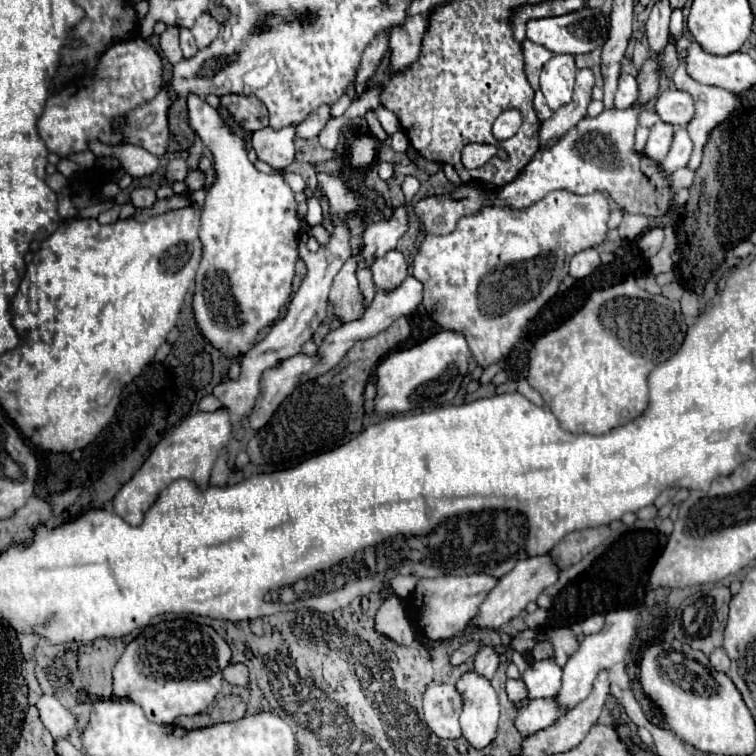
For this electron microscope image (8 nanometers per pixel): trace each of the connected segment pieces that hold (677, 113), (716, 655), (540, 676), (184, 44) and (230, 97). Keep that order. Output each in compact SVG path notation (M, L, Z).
M669 88L655 98L655 114L673 126L685 126L693 118L693 98L687 92Z
M717 648L717 650L709 656L709 660L711 660L711 664L713 664L713 668L715 668L717 672L727 672L727 670L729 670L729 658L727 658L727 654L725 654L723 648Z
M547 658L547 660L539 660L533 662L525 672L523 672L523 682L529 690L529 698L549 698L549 696L557 696L557 692L561 690L561 674L563 668L555 662L555 658Z
M181 28L181 48L183 48L183 56L185 58L191 58L197 54L197 44L195 44L195 38L193 34L187 30L187 28Z
M227 94L221 96L221 106L231 112L231 116L241 124L243 130L255 132L269 124L267 108L255 98L255 96L239 96L239 94Z

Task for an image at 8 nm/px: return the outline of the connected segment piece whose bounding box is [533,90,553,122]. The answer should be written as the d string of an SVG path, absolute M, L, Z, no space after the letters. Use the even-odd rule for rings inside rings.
M541 90L535 92L535 100L533 100L533 102L535 102L535 112L537 112L537 116L539 116L541 122L547 120L547 118L553 114L553 112L549 110L549 106L545 104L545 98L543 98L543 92L541 92Z

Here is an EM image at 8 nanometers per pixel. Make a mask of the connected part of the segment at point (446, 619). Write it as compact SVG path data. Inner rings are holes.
M471 574L471 576L439 576L439 578L423 578L417 582L413 598L419 606L419 628L429 640L449 640L453 636L463 634L469 620L477 614L481 600L491 592L495 578L485 574Z

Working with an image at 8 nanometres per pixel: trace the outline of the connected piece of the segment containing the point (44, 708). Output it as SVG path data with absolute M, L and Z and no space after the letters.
M41 696L37 708L39 708L41 722L45 724L45 728L51 732L55 740L67 738L79 720L79 716L65 710L65 706L61 706L61 702L53 696Z

